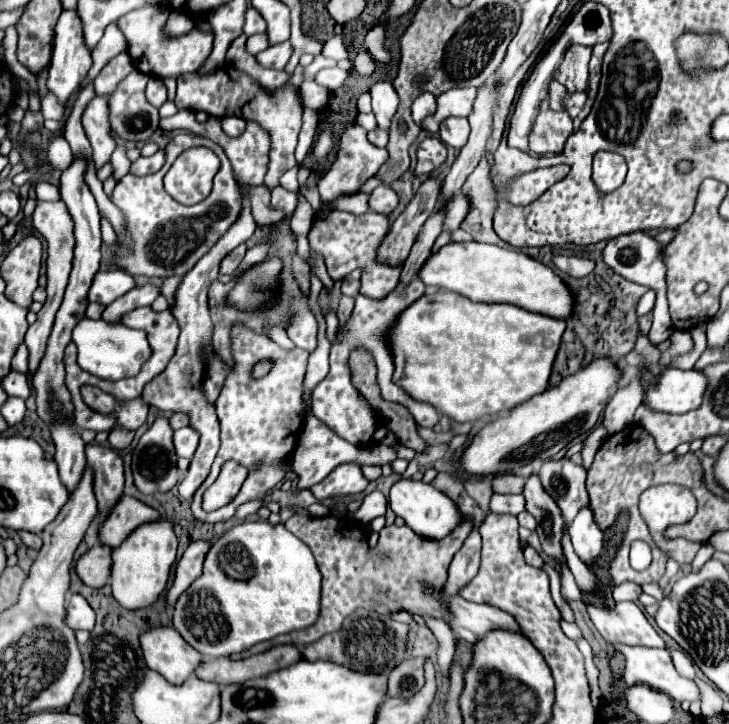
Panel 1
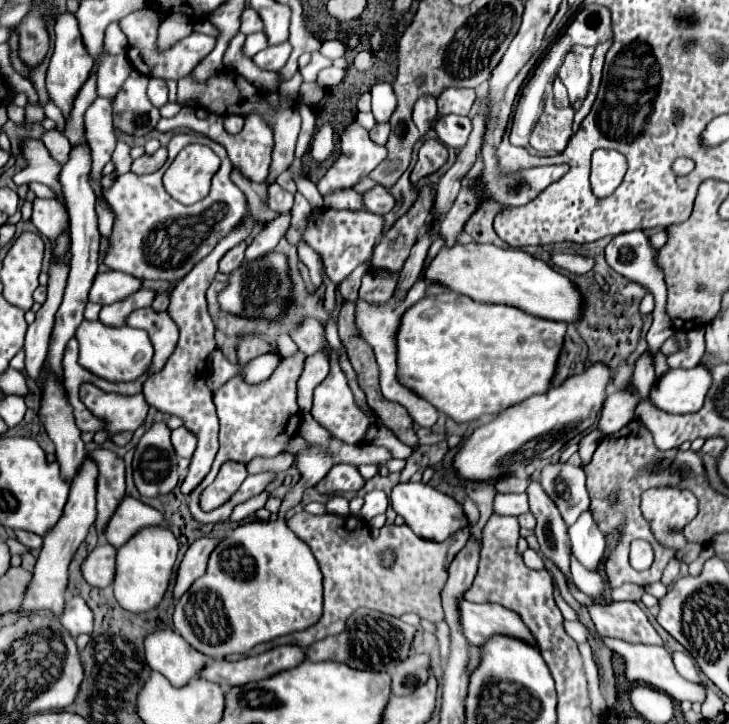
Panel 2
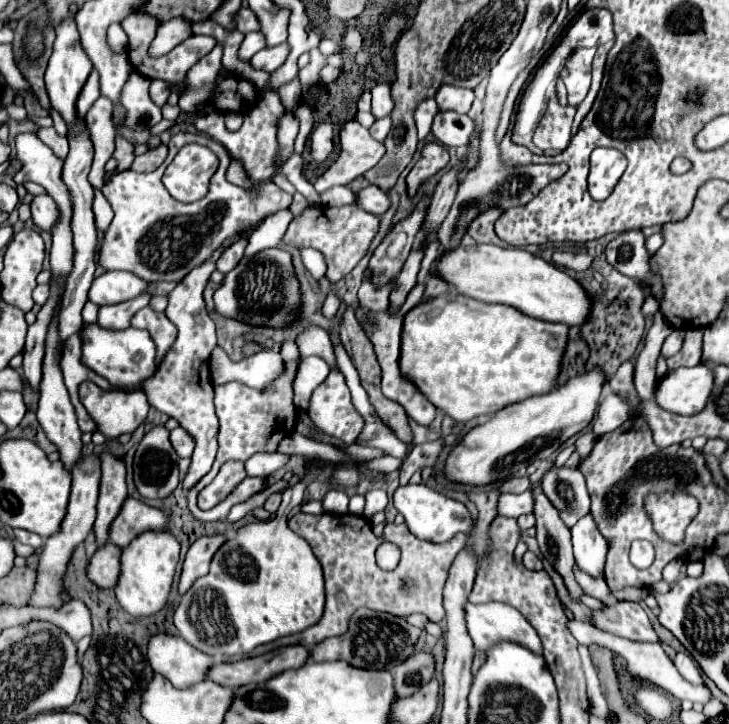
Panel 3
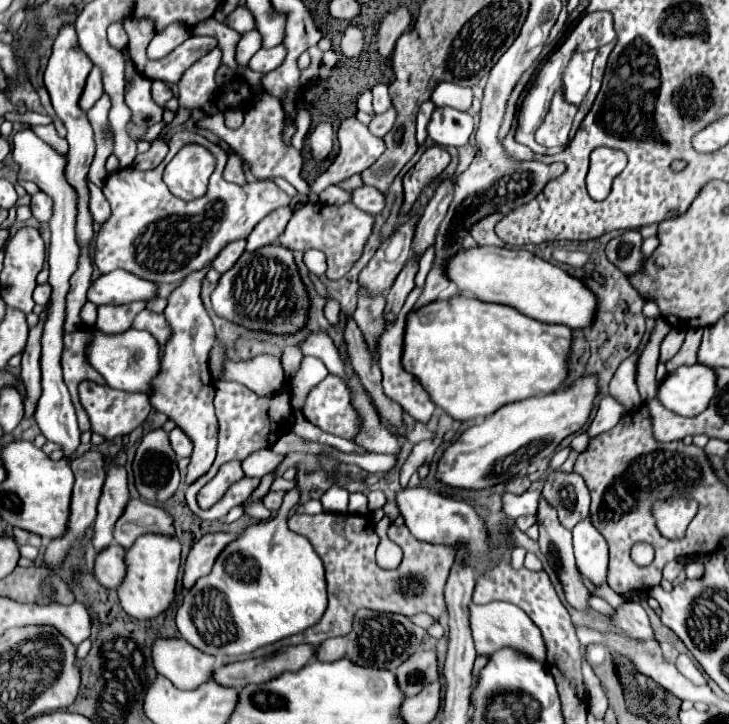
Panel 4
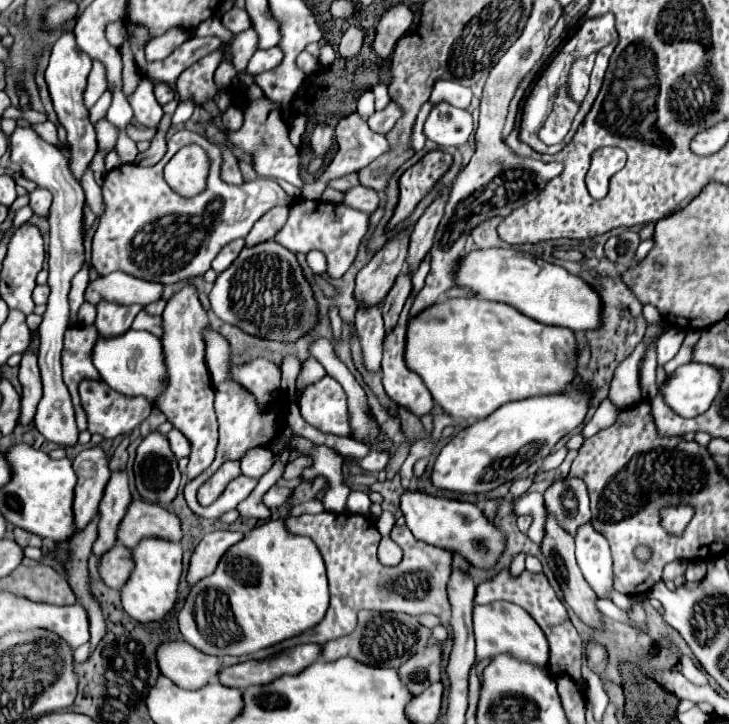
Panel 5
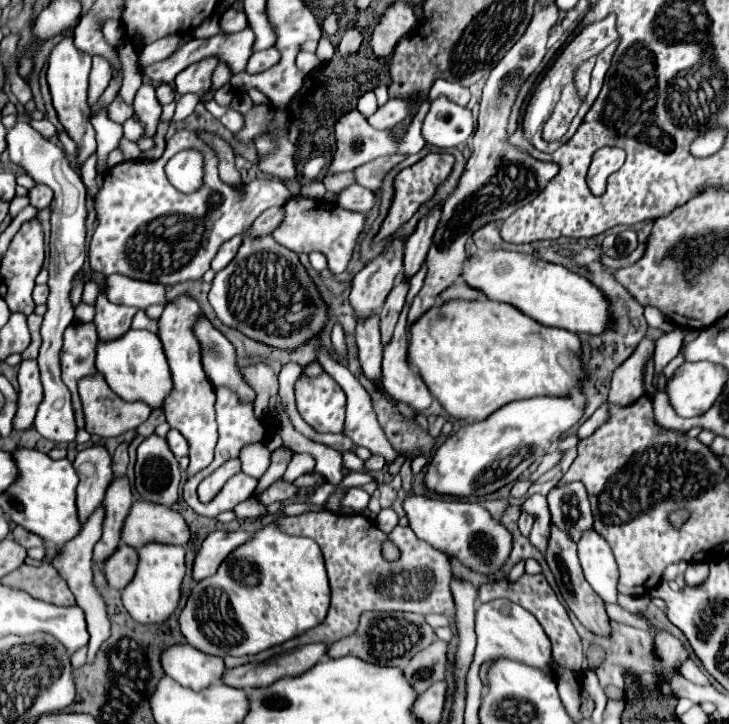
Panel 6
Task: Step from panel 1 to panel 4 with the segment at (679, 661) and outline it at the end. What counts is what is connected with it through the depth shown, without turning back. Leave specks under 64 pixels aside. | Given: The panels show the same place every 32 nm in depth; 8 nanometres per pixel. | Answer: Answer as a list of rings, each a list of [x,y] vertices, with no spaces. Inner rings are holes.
[[[680,654],[678,660],[676,660],[676,668],[678,668],[678,671],[690,680],[690,682],[696,685],[706,684],[704,672],[698,668],[698,664],[693,658],[690,658],[690,656]]]

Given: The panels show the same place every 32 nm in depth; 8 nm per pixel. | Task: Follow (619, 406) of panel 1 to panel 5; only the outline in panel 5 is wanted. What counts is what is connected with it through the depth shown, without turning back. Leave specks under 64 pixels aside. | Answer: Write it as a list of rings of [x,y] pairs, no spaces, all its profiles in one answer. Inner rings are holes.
[[[604,400],[604,402],[598,406],[596,414],[594,414],[588,422],[584,422],[584,426],[582,426],[582,436],[584,436],[584,438],[590,438],[590,436],[594,436],[598,430],[610,426],[610,424],[616,420],[616,410],[618,410],[618,408],[616,408],[610,400]]]

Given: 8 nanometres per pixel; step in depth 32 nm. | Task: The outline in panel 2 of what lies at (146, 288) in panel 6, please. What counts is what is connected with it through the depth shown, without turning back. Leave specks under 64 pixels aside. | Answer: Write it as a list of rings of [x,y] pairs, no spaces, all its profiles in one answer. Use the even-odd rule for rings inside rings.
[[[108,270],[96,276],[89,292],[88,300],[96,304],[114,304],[120,302],[132,294],[136,294],[142,288],[142,282],[126,272]]]

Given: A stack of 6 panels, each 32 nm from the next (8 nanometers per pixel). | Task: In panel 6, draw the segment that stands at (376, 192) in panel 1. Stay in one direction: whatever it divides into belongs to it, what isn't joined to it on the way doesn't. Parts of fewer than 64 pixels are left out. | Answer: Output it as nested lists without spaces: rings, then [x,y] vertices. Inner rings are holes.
[[[352,184],[336,196],[336,204],[340,208],[354,210],[354,212],[368,212],[374,206],[374,200],[376,200],[374,192],[370,192],[368,188],[360,184]]]

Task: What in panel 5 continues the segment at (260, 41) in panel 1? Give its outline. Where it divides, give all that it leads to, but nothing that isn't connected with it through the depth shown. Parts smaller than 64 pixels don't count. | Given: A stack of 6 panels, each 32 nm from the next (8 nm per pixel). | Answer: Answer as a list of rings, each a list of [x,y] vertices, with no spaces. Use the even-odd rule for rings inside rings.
[[[252,28],[234,34],[234,38],[228,44],[230,62],[236,68],[236,72],[244,72],[250,56],[256,52],[256,32]]]

